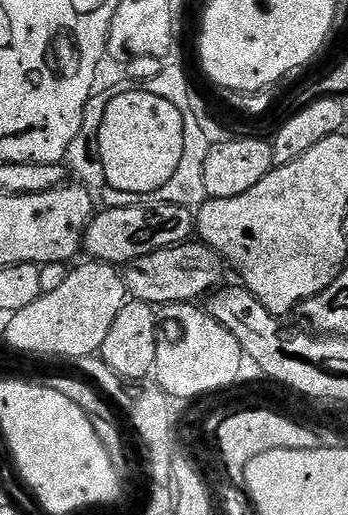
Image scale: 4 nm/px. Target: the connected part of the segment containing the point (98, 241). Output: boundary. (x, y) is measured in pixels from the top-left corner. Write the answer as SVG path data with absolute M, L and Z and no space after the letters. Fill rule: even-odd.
M154 205L103 208L95 212L90 226L82 236L82 249L87 258L102 261L105 265L125 267L131 261L152 251L167 249L189 242L196 233L196 217L184 206ZM191 236L191 237L190 237Z

